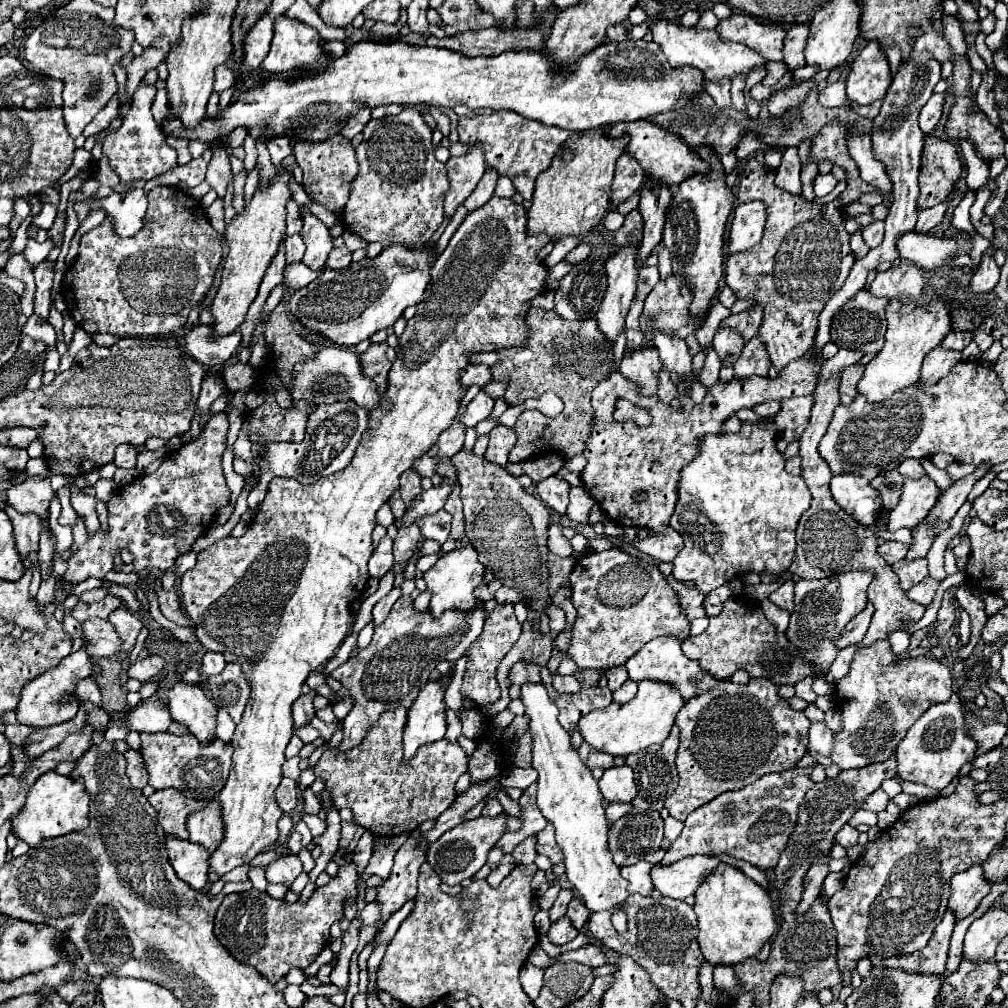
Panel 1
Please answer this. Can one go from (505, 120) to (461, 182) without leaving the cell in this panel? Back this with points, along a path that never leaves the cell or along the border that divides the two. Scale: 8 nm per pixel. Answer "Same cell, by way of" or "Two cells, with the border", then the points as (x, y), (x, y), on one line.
Two cells, with the border (468, 145), (473, 142), (483, 142), (483, 144), (485, 145), (484, 151), (487, 164)

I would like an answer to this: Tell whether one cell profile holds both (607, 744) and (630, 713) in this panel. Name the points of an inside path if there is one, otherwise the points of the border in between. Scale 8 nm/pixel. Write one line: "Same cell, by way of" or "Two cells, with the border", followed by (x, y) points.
Same cell, by way of (608, 738)

